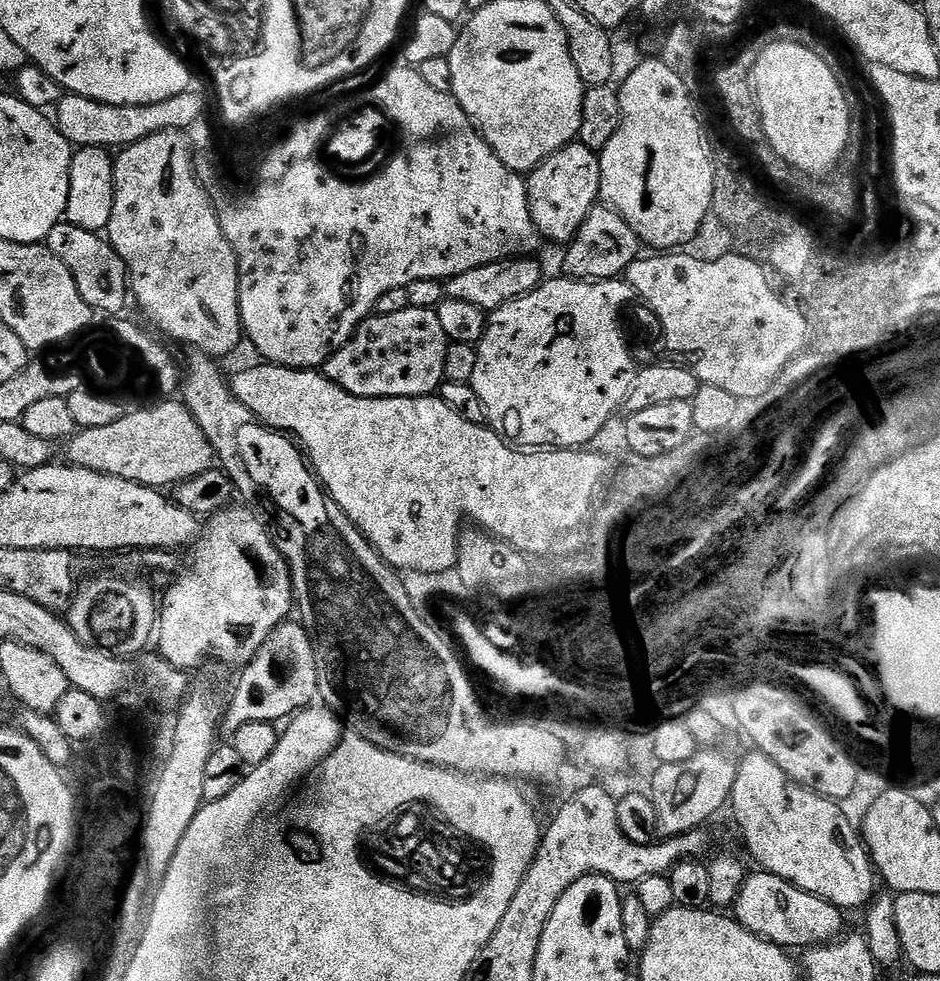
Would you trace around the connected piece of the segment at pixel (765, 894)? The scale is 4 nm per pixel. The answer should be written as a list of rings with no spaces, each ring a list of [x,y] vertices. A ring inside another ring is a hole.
[[[763,870],[745,879],[734,905],[734,919],[742,927],[785,950],[807,950],[835,941],[845,931],[844,916],[830,902]]]

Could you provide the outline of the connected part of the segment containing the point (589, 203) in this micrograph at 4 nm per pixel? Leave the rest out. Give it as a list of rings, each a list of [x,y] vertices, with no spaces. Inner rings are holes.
[[[573,142],[527,173],[530,218],[537,233],[559,246],[567,245],[600,200],[600,158],[586,145]]]

